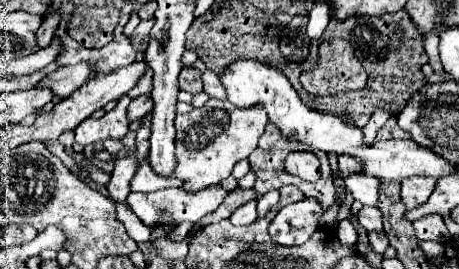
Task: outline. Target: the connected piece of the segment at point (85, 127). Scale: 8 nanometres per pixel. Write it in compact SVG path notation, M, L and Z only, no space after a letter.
M125 95L119 99L117 107L111 109L105 117L85 119L75 129L75 141L83 147L89 147L91 143L95 143L99 139L123 139L125 133L129 131L129 121L127 121L129 103L131 103L131 99Z

